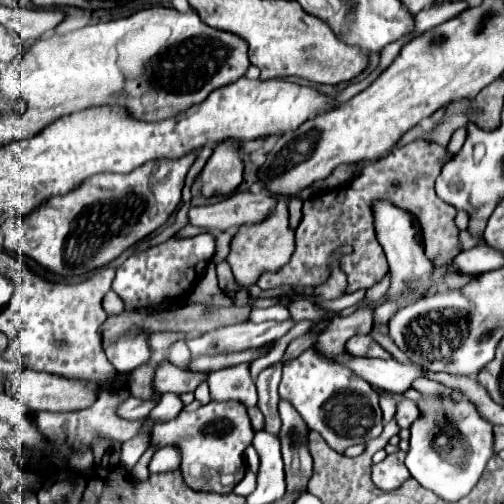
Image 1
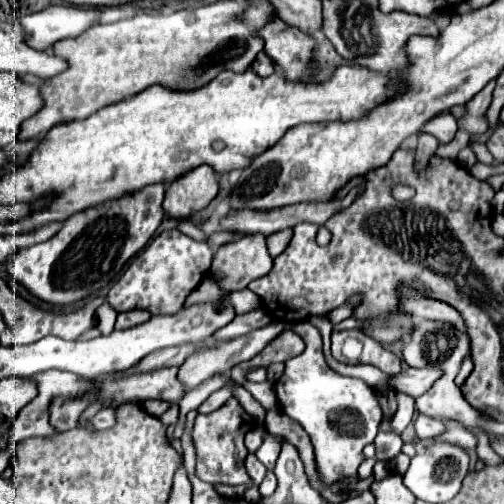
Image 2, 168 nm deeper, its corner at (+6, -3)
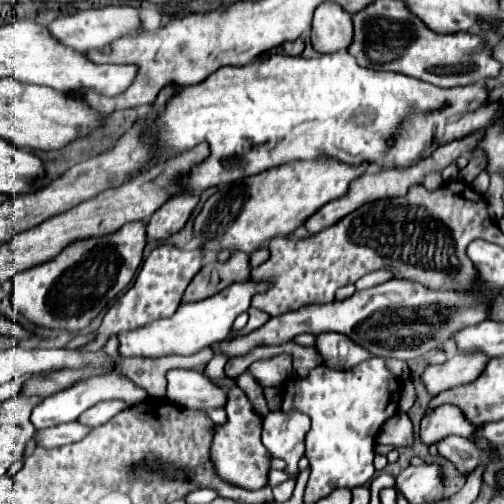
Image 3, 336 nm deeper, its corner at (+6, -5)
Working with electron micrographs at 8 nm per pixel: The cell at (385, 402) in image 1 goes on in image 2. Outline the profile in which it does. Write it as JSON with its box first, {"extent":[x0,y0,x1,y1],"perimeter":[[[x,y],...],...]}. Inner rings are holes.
{"extent":[374,432,402,462],"perimeter":[[[380,432],[376,436],[374,444],[376,444],[376,458],[382,460],[382,462],[392,462],[400,454],[402,440],[396,434],[382,434]]]}

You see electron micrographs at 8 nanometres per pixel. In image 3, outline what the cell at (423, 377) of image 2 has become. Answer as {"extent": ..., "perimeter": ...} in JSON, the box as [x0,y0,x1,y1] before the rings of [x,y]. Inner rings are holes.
{"extent":[420,354,488,396],"perimeter":[[[456,354],[456,356],[452,356],[450,360],[446,360],[440,366],[426,366],[420,380],[424,382],[430,396],[438,396],[444,390],[450,390],[454,386],[462,386],[464,382],[472,382],[484,370],[486,362],[488,362],[488,356],[482,358],[482,354]]]}

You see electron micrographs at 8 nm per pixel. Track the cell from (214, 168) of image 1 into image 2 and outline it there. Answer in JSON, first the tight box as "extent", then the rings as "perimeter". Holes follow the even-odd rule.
{"extent":[162,166,218,220],"perimeter":[[[198,166],[194,172],[188,172],[186,176],[178,178],[166,188],[162,208],[166,216],[184,220],[204,210],[214,200],[216,194],[218,180],[214,170],[210,170],[208,166]]]}

